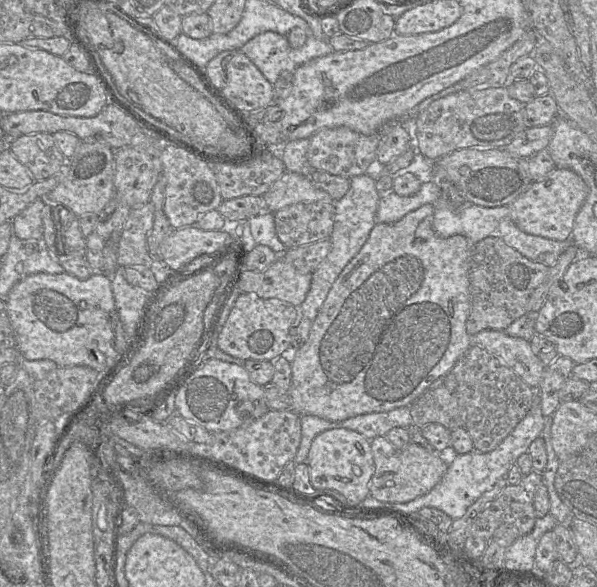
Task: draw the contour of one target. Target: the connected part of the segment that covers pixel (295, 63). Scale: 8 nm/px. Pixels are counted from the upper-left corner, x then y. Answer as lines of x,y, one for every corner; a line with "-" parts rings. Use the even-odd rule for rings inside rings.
309,25
311,36
298,49
292,48
286,36
266,31
249,40
240,50
261,71
264,77
274,84
282,72
295,72
306,62
333,52
328,39
316,38

